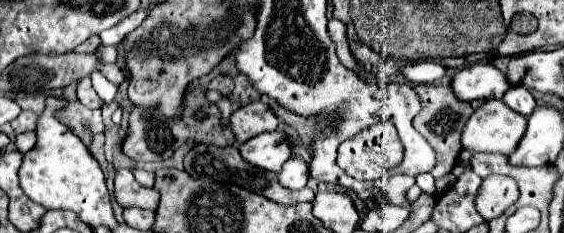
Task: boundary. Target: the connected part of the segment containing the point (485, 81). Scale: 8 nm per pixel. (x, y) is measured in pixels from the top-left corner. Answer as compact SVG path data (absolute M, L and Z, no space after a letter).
M470 65L452 77L452 89L458 99L502 99L510 87L506 75L494 65Z

